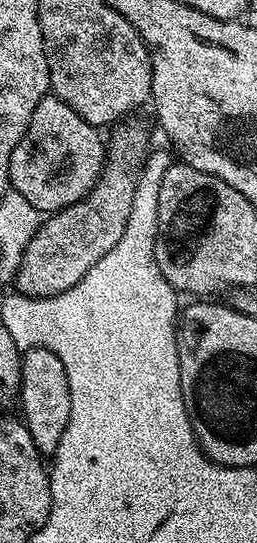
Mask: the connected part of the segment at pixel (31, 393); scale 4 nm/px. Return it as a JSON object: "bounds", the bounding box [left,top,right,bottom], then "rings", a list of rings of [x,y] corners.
{"bounds":[19,348,71,458],"rings":[[[46,348],[28,349],[20,357],[19,367],[21,369],[20,419],[24,420],[27,430],[31,434],[31,442],[37,447],[38,453],[42,457],[45,455],[45,458],[52,457],[63,438],[63,430],[67,430],[67,418],[71,418],[71,390],[67,386],[67,372],[63,370],[63,362],[59,362],[59,358],[55,358],[55,354],[51,354],[51,350]]]}

